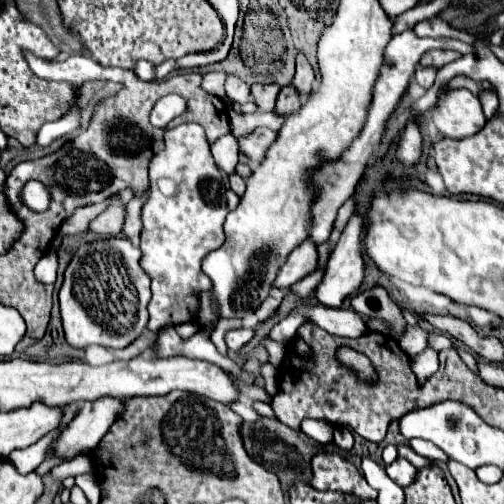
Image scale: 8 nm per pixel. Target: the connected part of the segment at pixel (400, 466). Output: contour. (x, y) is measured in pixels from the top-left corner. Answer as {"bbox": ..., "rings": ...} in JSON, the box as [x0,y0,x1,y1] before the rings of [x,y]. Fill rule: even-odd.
{"bbox":[386,458,416,488],"rings":[[[396,458],[392,464],[386,466],[386,472],[402,488],[408,486],[408,484],[412,484],[414,476],[416,476],[416,468],[406,458]]]}

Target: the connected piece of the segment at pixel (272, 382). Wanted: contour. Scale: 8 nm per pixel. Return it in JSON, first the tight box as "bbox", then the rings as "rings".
{"bbox":[261,362,278,396],"rings":[[[269,362],[262,364],[261,375],[264,379],[265,389],[270,396],[278,390],[278,370]]]}

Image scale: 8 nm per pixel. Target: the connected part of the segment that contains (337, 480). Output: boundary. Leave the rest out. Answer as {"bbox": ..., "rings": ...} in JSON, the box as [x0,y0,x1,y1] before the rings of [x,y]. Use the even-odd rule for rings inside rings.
{"bbox":[312,452,378,500],"rings":[[[320,452],[312,458],[312,480],[316,490],[352,492],[360,498],[376,500],[378,492],[366,482],[364,474],[338,452]]]}

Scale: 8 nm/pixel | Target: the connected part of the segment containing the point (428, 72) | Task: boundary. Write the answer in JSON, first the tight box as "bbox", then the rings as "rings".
{"bbox":[414,68,436,88],"rings":[[[418,68],[416,70],[416,74],[414,74],[414,78],[416,78],[416,82],[418,84],[422,84],[424,88],[430,88],[432,84],[434,84],[434,78],[436,78],[436,68]]]}

